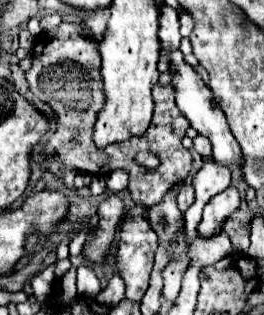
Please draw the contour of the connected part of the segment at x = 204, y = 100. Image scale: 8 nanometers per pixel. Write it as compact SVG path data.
M172 50L168 54L168 70L174 72L172 76L172 86L174 86L174 92L176 92L176 104L178 108L188 116L192 128L210 138L212 146L214 146L214 160L218 160L220 164L226 164L226 166L238 166L238 160L242 160L242 154L238 152L238 142L234 140L228 124L226 124L226 118L222 116L222 112L218 108L212 106L212 100L210 100L210 88L202 82L202 78L194 72L194 68L190 64L184 62L184 56L180 50Z

